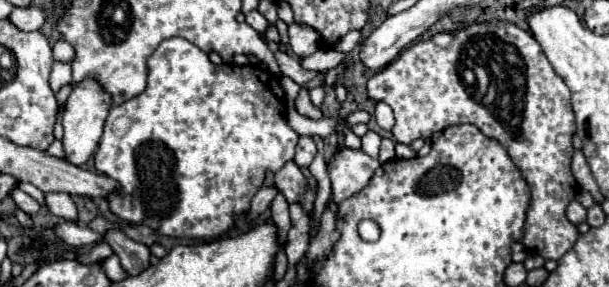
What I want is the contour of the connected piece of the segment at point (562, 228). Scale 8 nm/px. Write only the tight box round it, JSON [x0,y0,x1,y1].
[367,21,579,261]

